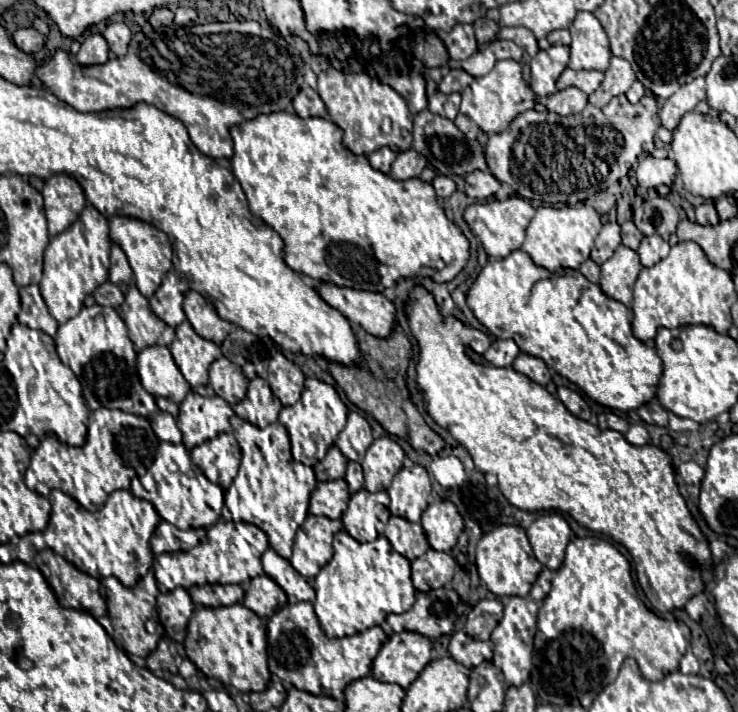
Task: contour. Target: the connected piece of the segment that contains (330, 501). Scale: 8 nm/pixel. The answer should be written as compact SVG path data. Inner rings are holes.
M344 480L320 482L310 496L308 512L314 516L340 518L348 506L348 498L350 498L350 492Z

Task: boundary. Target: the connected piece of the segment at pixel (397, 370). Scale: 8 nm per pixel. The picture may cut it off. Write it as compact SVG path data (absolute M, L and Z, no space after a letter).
M362 328L356 330L360 350L364 354L364 366L362 368L346 368L340 364L330 364L330 372L336 380L336 384L346 392L348 400L356 404L366 414L372 414L378 424L388 432L402 440L406 440L412 448L424 450L430 456L436 456L440 450L446 448L446 442L436 436L436 432L424 422L422 414L414 406L410 392L406 388L406 370L410 364L410 352L412 344L402 332L394 332L392 338L374 338L372 334L364 332Z

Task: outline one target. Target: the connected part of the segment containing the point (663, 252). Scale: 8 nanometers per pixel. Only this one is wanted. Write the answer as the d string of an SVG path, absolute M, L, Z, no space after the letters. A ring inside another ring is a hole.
M655 234L642 238L640 248L638 248L638 256L640 256L642 266L650 268L650 266L654 266L658 260L666 258L670 249L670 244Z

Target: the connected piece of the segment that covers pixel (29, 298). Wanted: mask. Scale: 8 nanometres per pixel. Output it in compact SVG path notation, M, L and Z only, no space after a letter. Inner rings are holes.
M30 284L30 286L20 288L20 304L22 304L22 310L18 314L20 324L24 324L28 328L38 328L50 336L56 334L58 322L50 316L38 284Z

